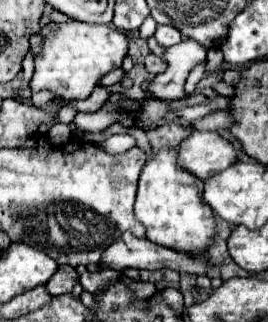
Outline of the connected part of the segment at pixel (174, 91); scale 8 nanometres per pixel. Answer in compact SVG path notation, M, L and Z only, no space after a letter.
M154 37L148 39L151 53L163 57L168 63L167 70L154 77L150 87L145 91L146 97L157 99L183 99L183 83L186 82L191 69L207 59L207 47L199 45L193 39L185 39L175 47L155 47Z

